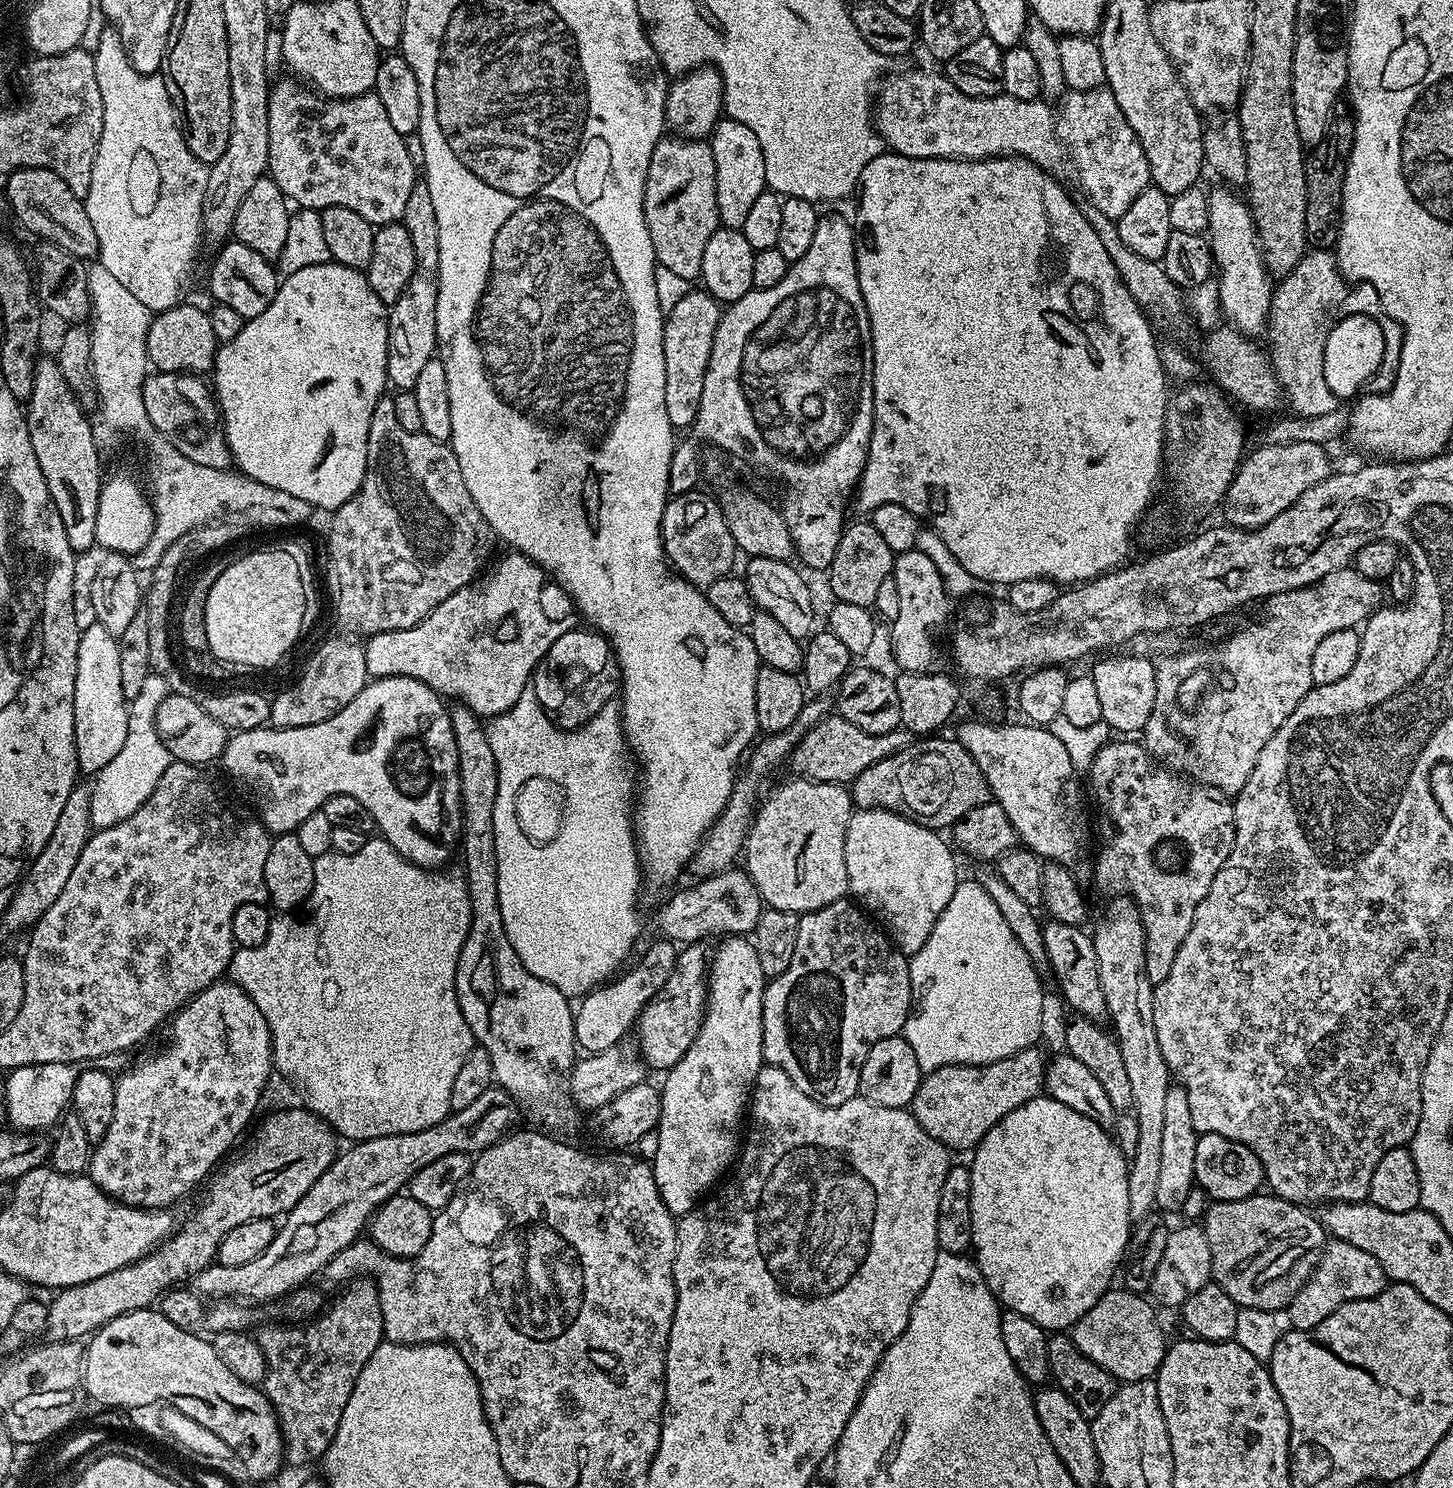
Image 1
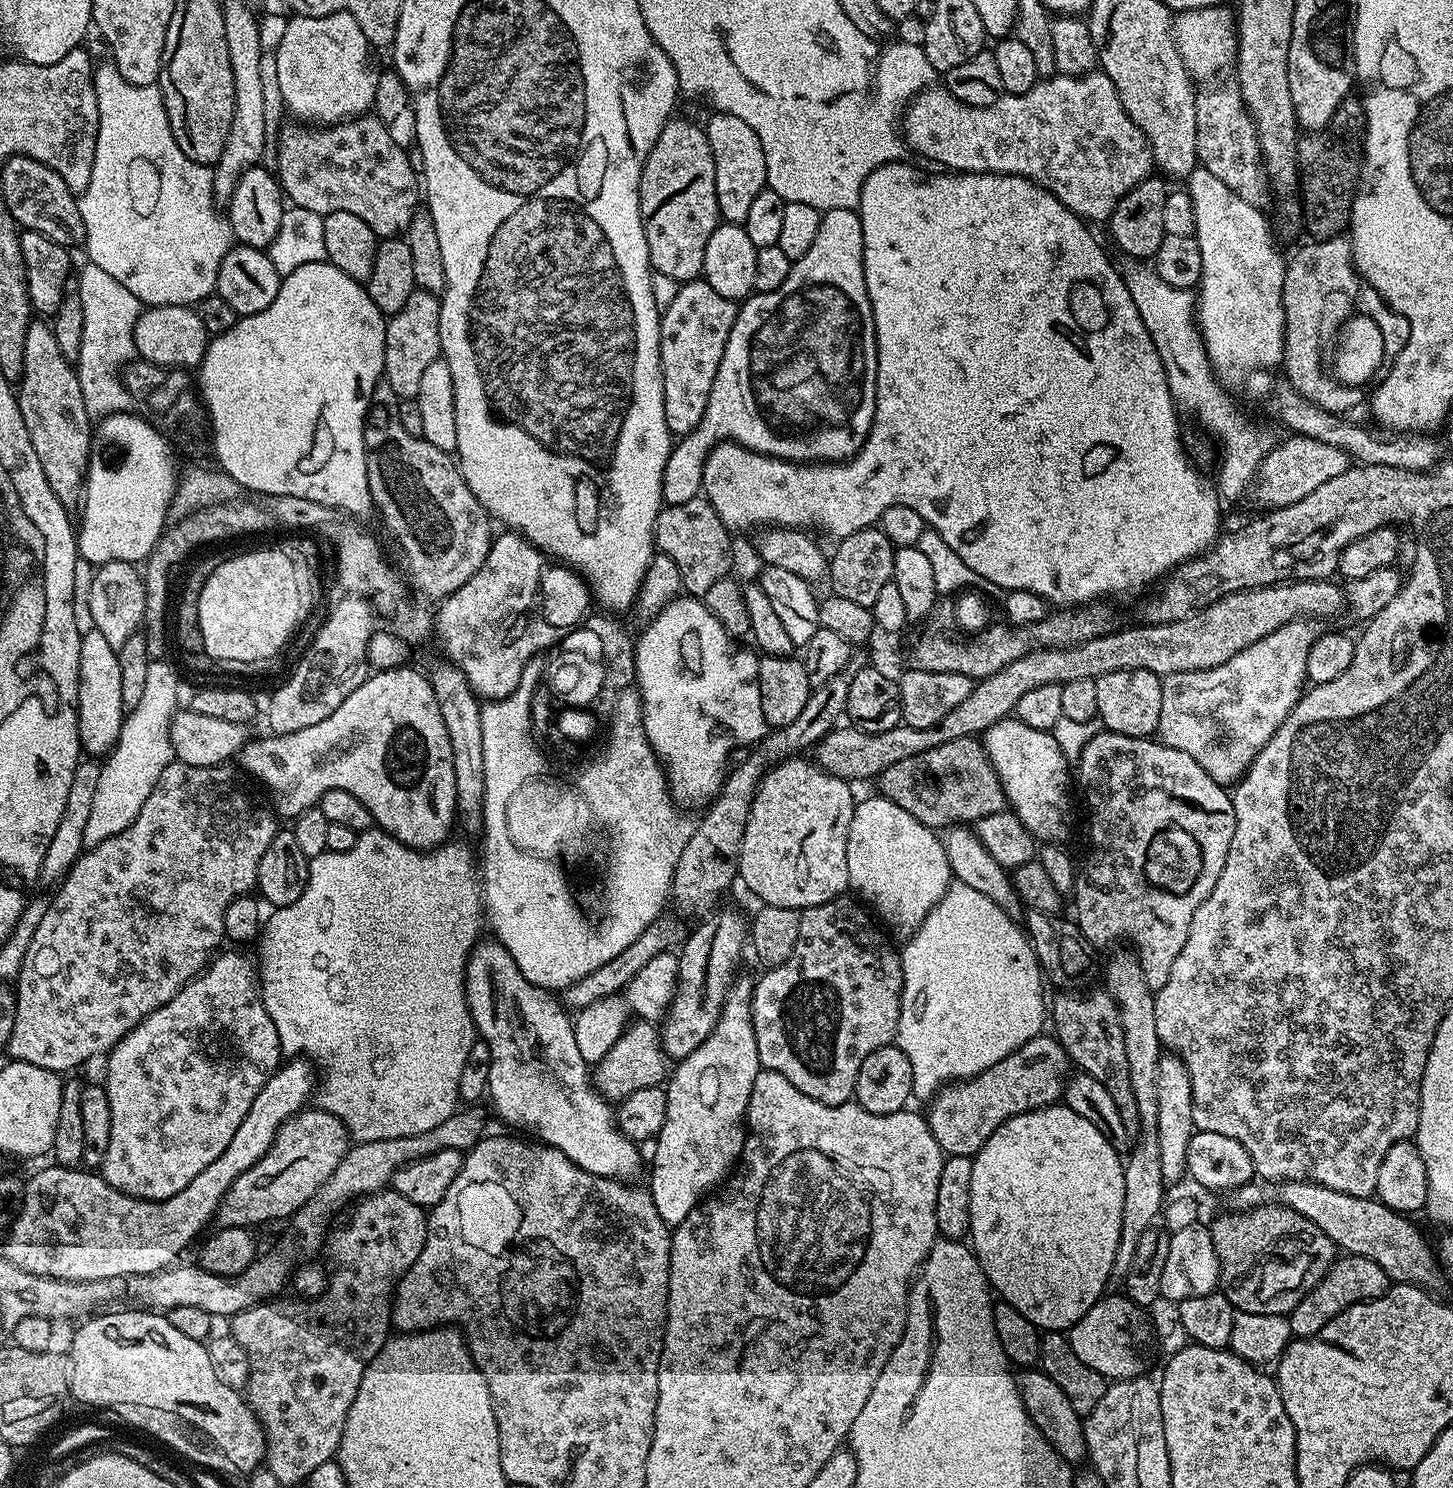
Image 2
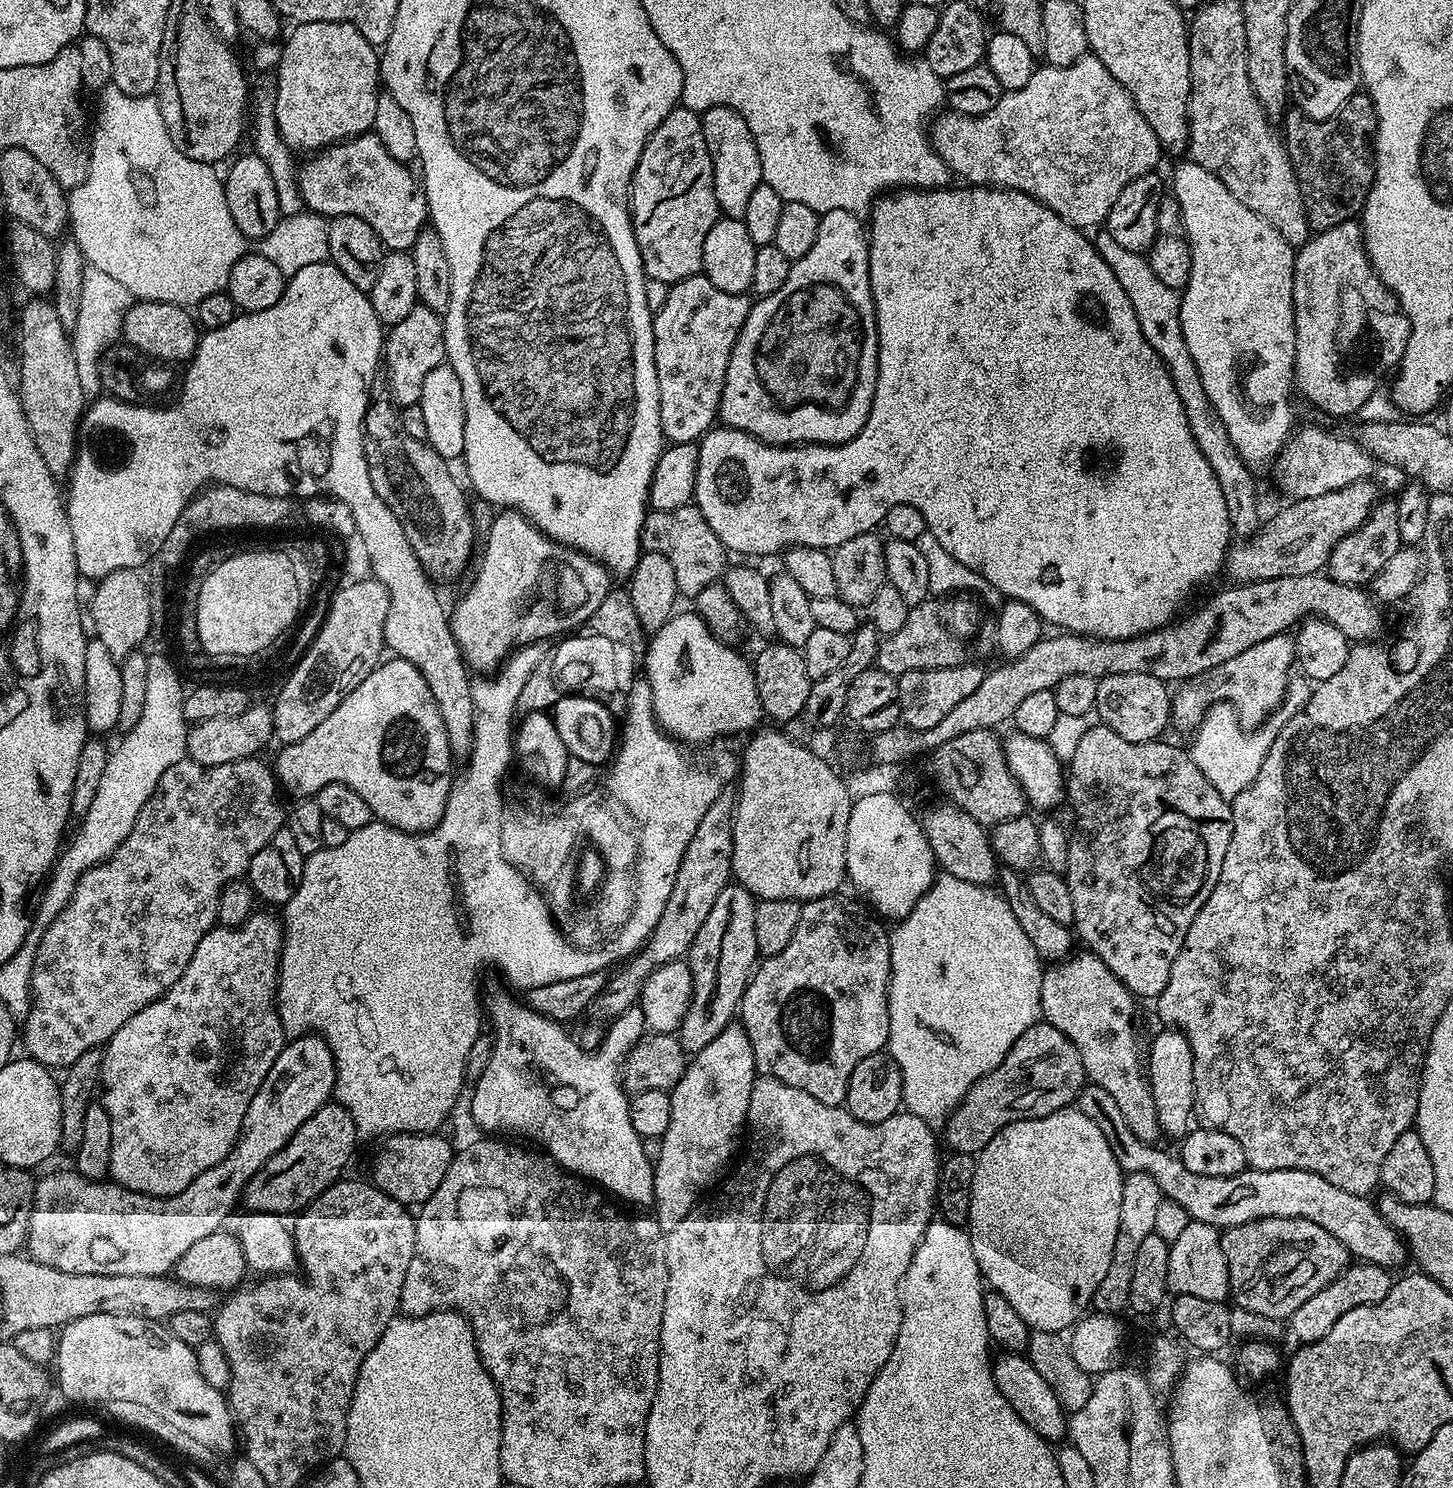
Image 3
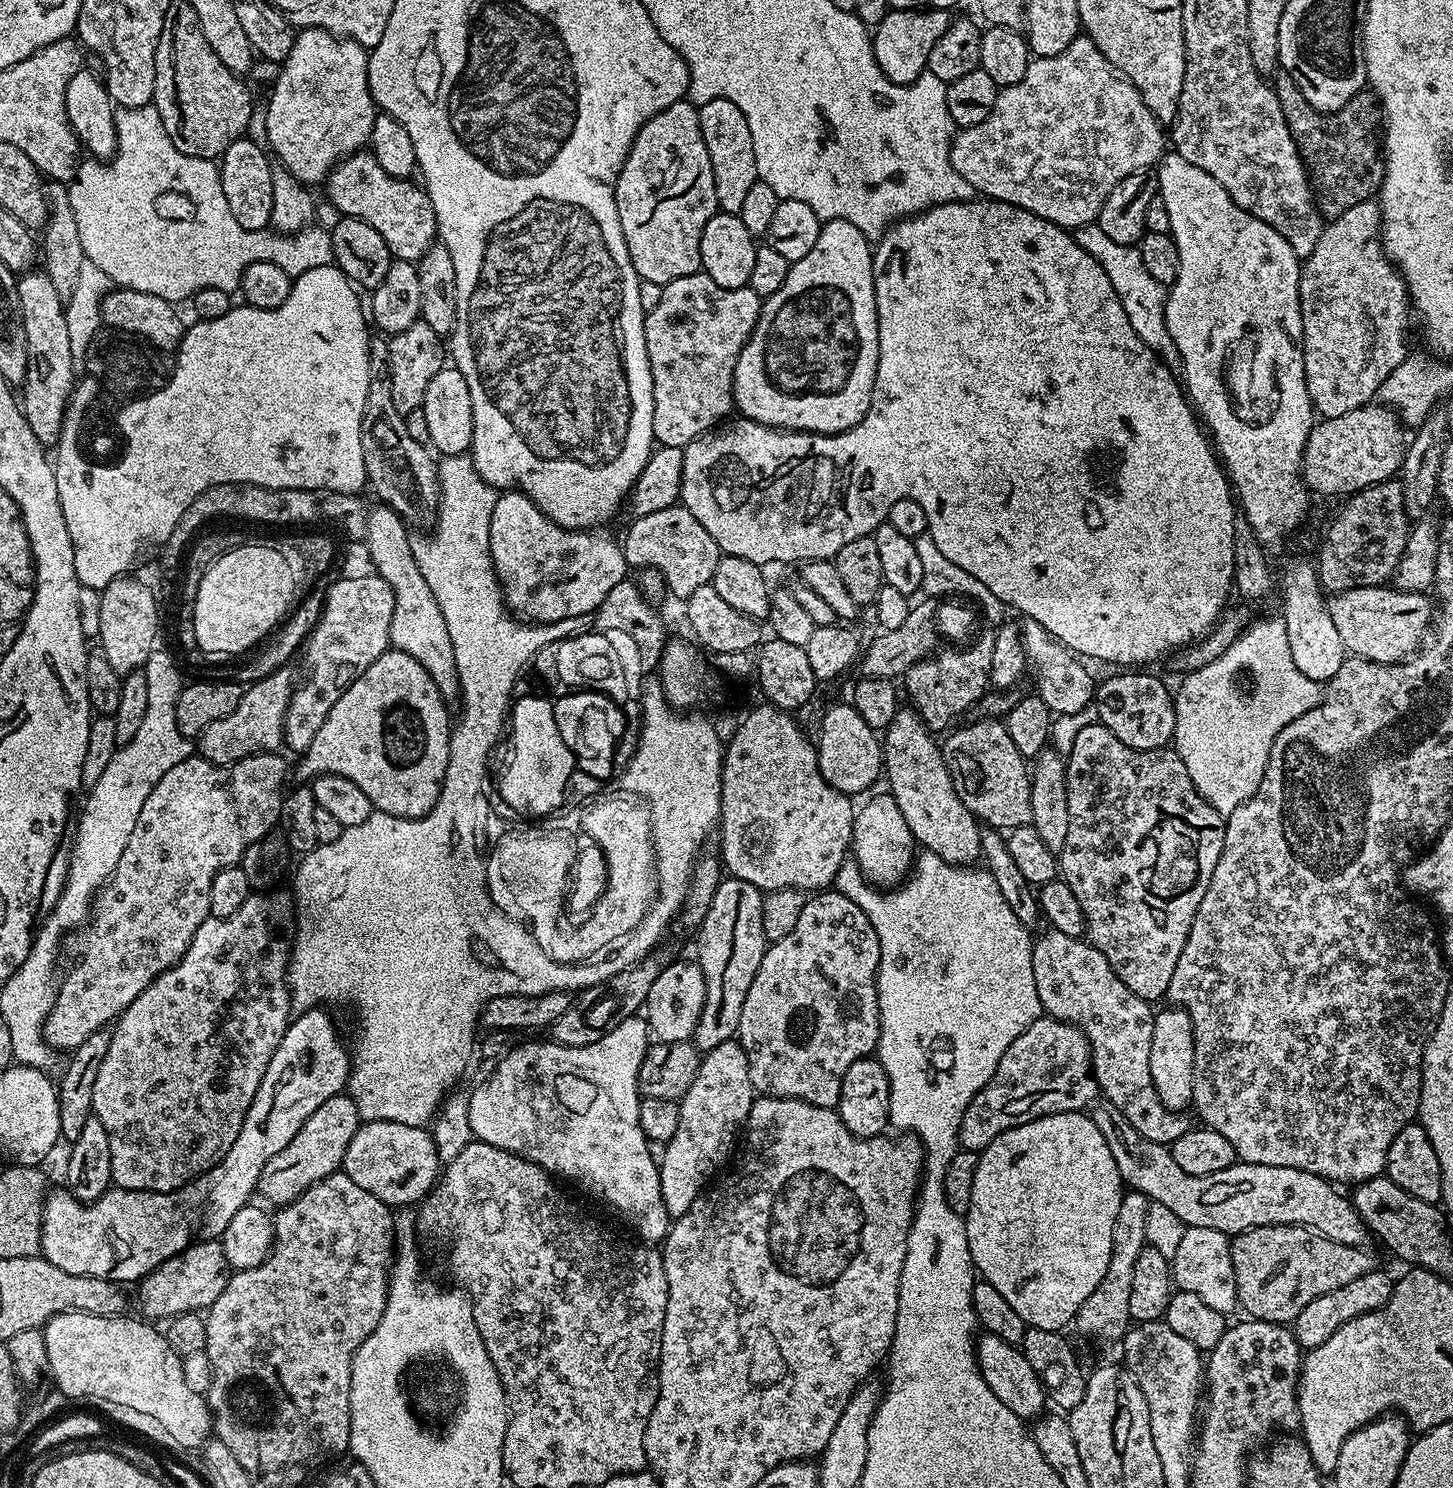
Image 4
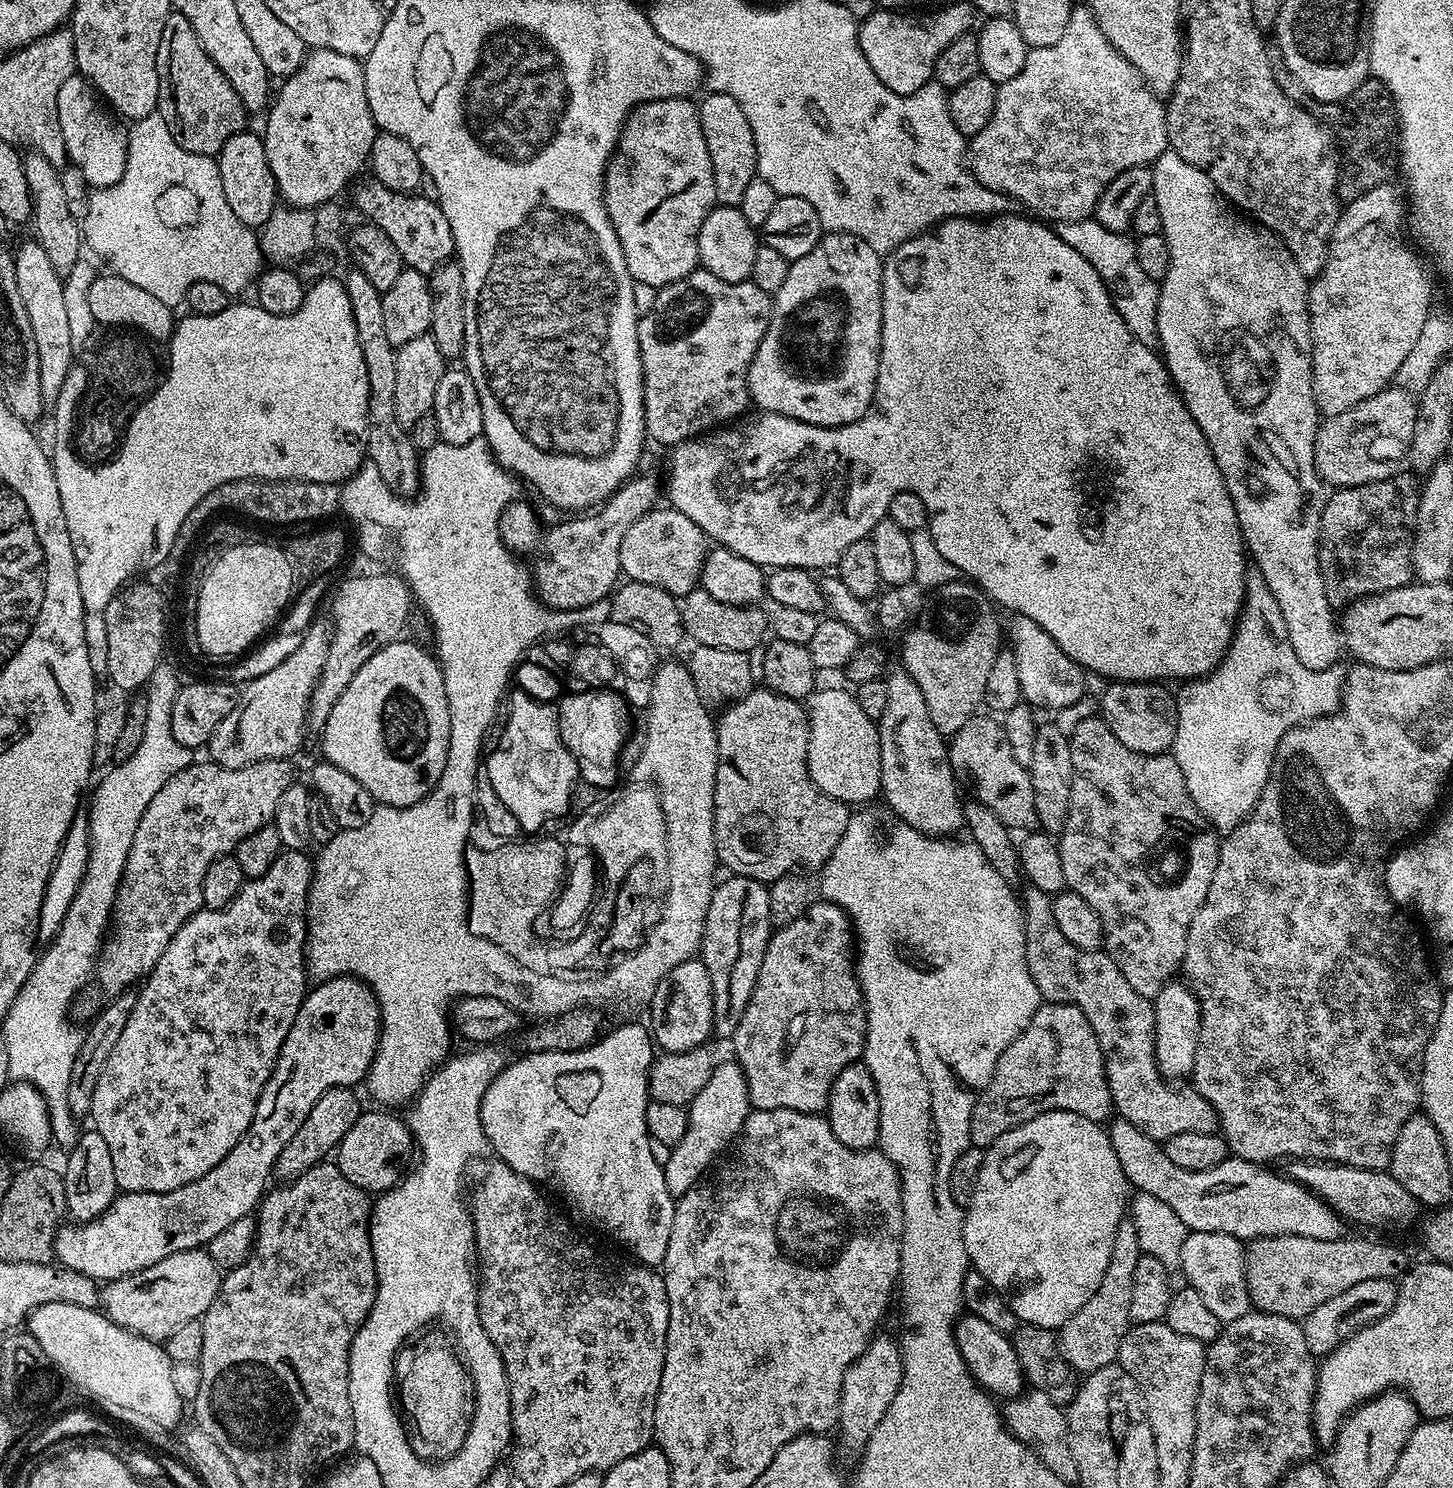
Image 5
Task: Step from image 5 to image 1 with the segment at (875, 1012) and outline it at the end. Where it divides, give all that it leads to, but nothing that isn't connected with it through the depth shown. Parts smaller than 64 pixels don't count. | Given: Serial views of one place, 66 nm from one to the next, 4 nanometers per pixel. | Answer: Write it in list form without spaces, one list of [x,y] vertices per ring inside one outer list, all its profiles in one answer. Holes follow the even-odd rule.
[[[979,882],[957,883],[946,910],[942,910],[938,922],[934,922],[934,930],[930,930],[930,938],[926,938],[926,946],[922,946],[922,950],[918,950],[918,954],[911,956],[908,969],[910,970],[914,1003],[912,1011],[908,1013],[908,1020],[904,1024],[902,1035],[906,1042],[910,1042],[910,1050],[914,1050],[914,1054],[918,1058],[921,1073],[927,1074],[951,1064],[993,1064],[1002,1058],[1010,1058],[1014,1054],[1023,1052],[1026,1048],[1041,1043],[1039,1041],[1040,1031],[1044,1028],[1044,988],[1040,985],[1041,973],[1037,972],[1036,967],[1030,962],[1026,950],[1022,950],[1022,942],[1018,942],[1018,938],[1014,938],[1010,926],[1006,926],[1006,921],[1002,919],[1002,910],[998,910],[998,906],[994,906],[994,898],[990,898],[990,894],[986,894],[986,890]]]

